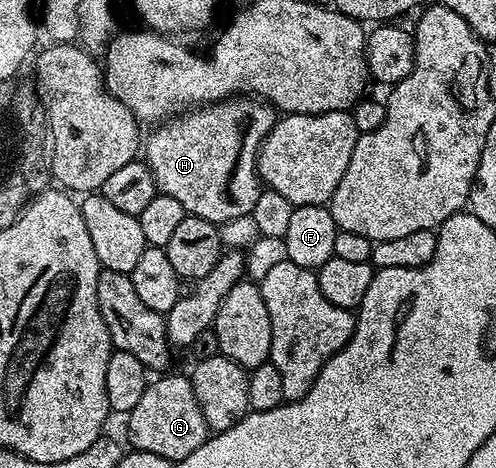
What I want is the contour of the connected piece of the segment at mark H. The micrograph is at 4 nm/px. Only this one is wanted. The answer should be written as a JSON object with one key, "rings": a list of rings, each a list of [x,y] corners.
{"rings":[[[237,95],[228,98],[227,101],[213,101],[211,105],[202,105],[193,107],[171,119],[165,120],[163,123],[157,124],[156,129],[152,134],[147,134],[146,140],[142,145],[142,160],[148,166],[148,170],[154,175],[156,180],[156,187],[159,192],[170,195],[178,203],[182,203],[185,212],[194,217],[206,219],[207,222],[214,222],[217,225],[223,225],[231,220],[240,218],[240,216],[250,215],[257,199],[259,199],[262,190],[262,182],[258,172],[258,158],[260,156],[260,146],[264,144],[264,139],[268,132],[271,131],[273,125],[278,120],[277,114],[274,112],[271,105],[259,100],[253,99],[248,95]]]}

